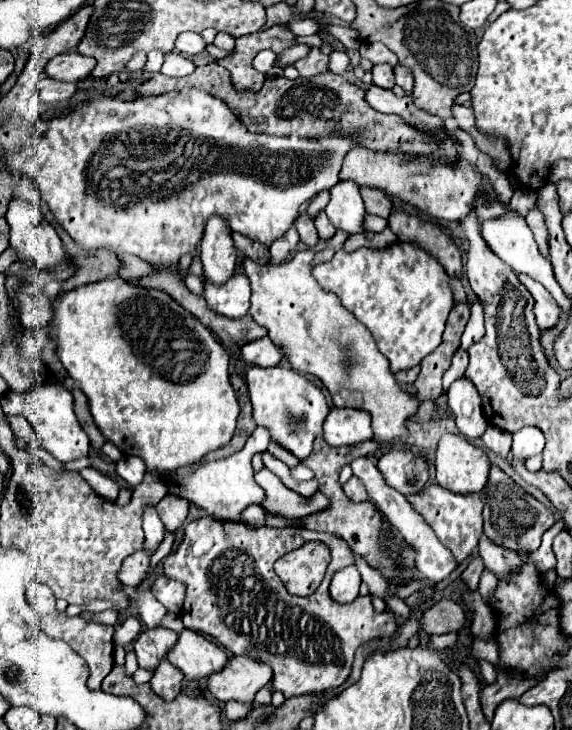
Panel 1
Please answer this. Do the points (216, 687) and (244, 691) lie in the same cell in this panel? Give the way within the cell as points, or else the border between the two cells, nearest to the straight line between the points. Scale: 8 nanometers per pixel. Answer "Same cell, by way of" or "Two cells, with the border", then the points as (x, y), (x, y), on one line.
Same cell, by way of (229, 685)

